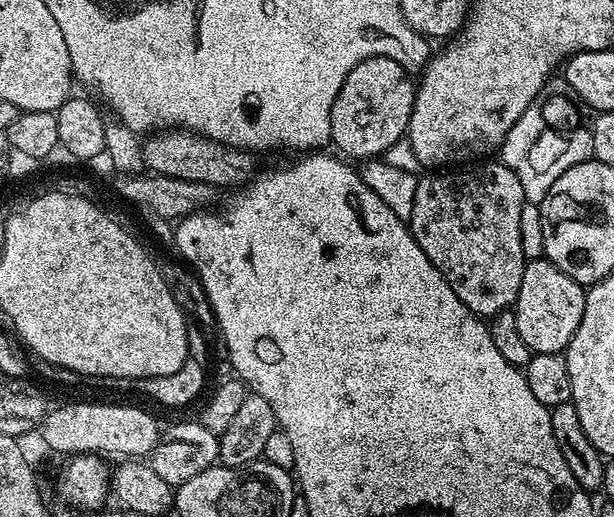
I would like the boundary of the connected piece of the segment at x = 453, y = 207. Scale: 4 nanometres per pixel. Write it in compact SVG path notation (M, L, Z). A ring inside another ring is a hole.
M503 162L480 164L477 168L466 169L465 172L448 171L452 170L432 170L424 174L428 176L421 175L419 177L417 190L414 193L413 214L410 221L412 236L418 242L418 246L422 246L422 254L426 254L426 258L430 258L430 262L438 270L438 274L442 274L442 278L446 278L450 290L454 290L454 294L458 294L460 301L474 315L481 318L491 318L499 312L509 311L515 305L518 290L522 286L522 274L526 263L522 254L522 234L518 231L518 221L522 219L522 206L526 203L522 194L522 182L518 182L518 174L514 174L514 170L507 168Z

